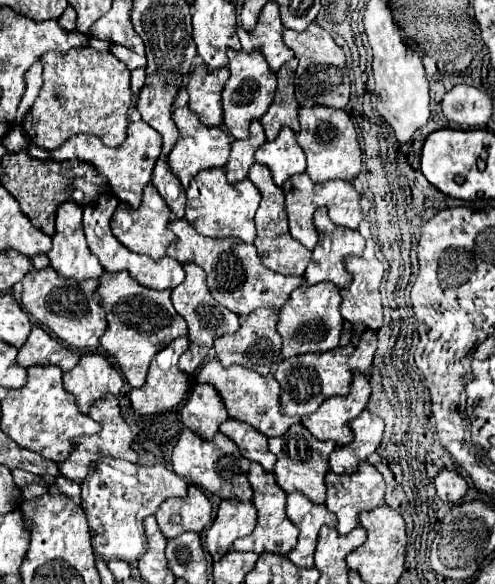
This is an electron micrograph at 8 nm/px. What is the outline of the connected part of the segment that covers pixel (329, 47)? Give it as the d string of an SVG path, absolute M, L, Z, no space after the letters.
M312 23L304 33L286 29L284 43L286 43L286 47L290 47L294 51L296 59L300 61L296 75L294 75L296 101L302 107L324 105L324 107L344 109L350 101L350 75L346 69L344 51L334 43L334 39L318 23Z

